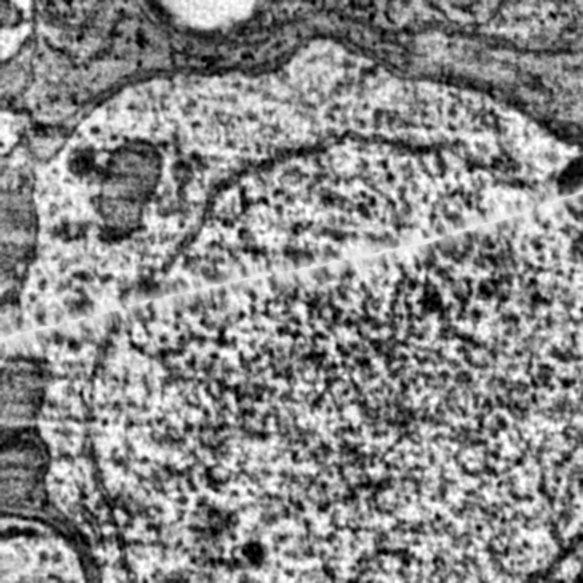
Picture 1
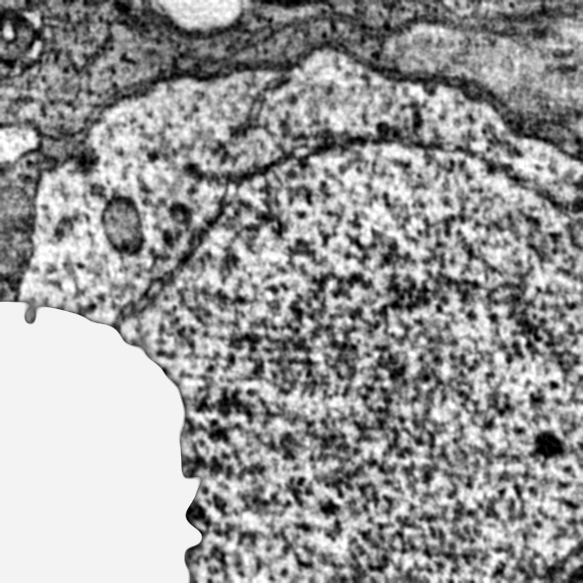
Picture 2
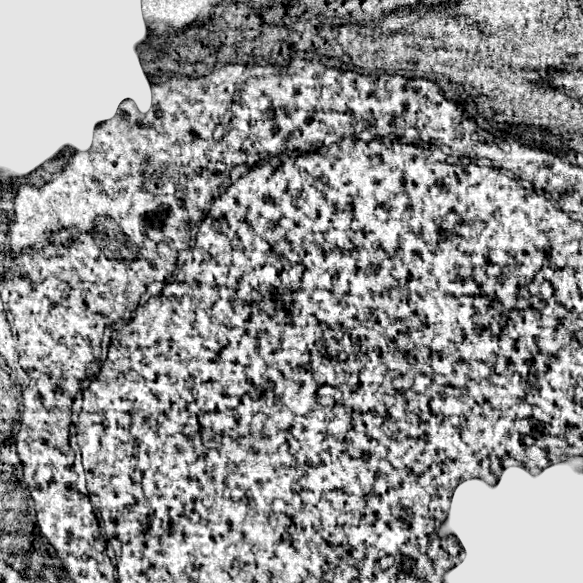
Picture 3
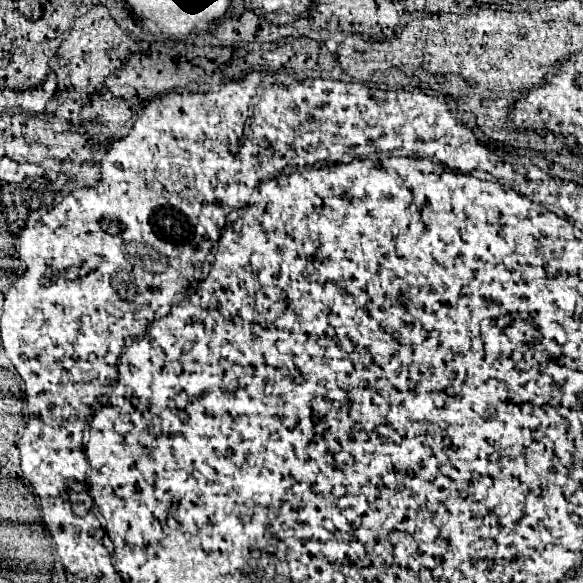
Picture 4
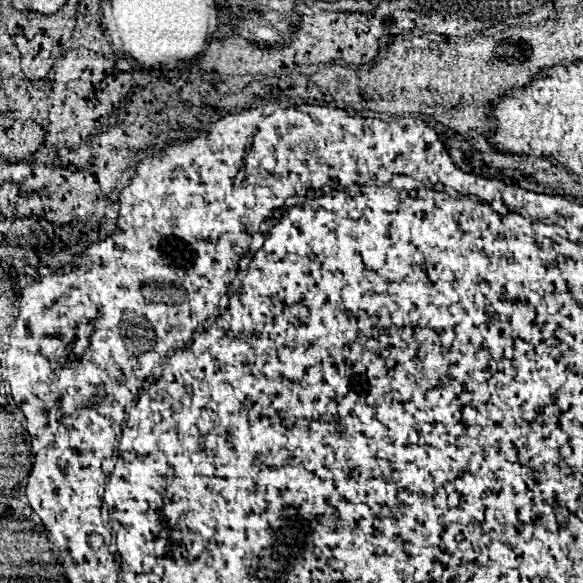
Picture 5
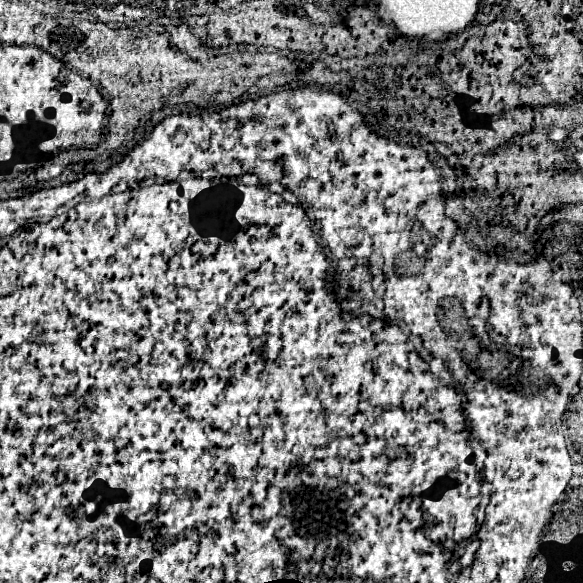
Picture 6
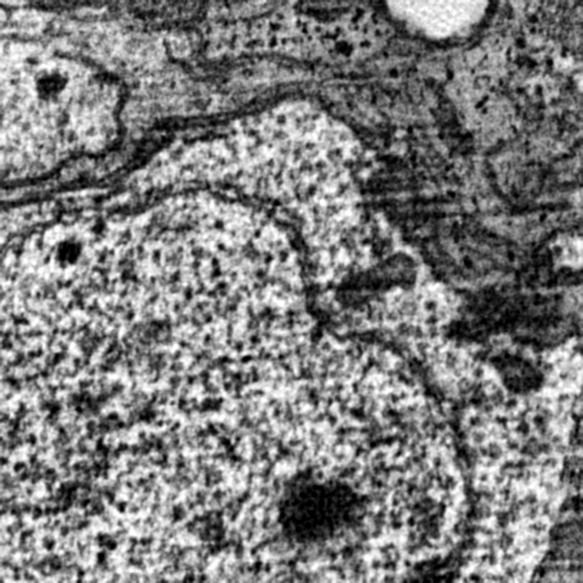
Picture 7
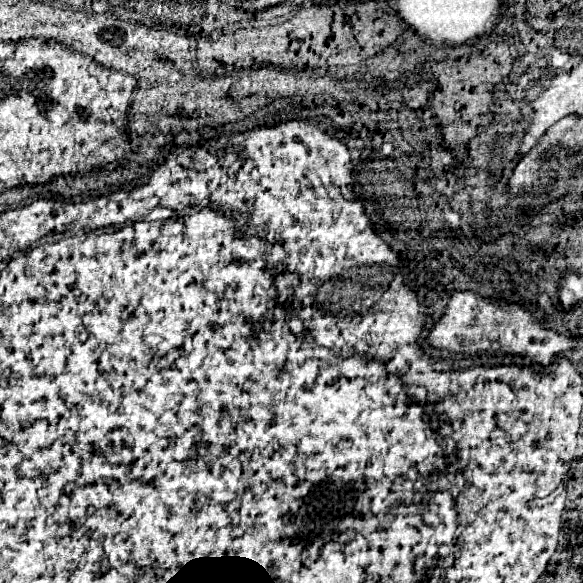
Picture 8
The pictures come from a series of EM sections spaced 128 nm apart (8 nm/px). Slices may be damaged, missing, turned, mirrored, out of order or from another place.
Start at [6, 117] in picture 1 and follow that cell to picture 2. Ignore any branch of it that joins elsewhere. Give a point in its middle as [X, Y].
[8, 144]

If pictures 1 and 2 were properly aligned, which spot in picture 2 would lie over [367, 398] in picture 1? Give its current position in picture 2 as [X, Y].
[363, 399]

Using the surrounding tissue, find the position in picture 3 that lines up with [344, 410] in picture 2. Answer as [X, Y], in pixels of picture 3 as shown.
[334, 402]

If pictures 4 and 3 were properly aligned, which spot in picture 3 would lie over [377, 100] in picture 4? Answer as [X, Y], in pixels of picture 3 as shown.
[358, 91]

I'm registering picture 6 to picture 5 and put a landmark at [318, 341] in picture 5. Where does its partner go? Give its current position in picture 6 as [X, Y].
[271, 318]

